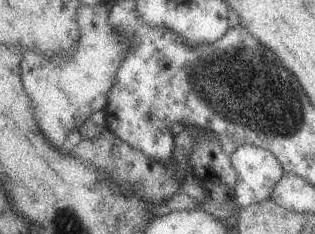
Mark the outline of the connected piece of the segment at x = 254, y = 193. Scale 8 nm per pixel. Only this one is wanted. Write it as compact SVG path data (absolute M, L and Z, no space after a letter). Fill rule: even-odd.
M240 145L228 156L237 174L237 183L230 194L235 207L269 200L273 185L284 174L273 154L252 145Z

